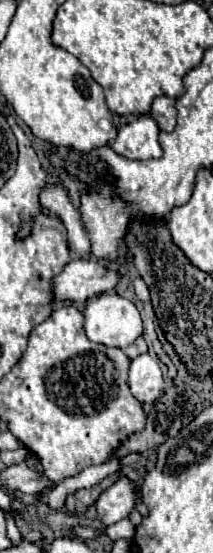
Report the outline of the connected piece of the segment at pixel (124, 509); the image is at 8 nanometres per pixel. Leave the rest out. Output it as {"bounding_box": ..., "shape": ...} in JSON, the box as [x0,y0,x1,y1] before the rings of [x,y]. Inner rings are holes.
{"bounding_box":[96,478,134,526],"shape":[[[128,478],[116,480],[96,500],[96,512],[102,526],[112,526],[126,518],[134,508],[134,482]]]}

